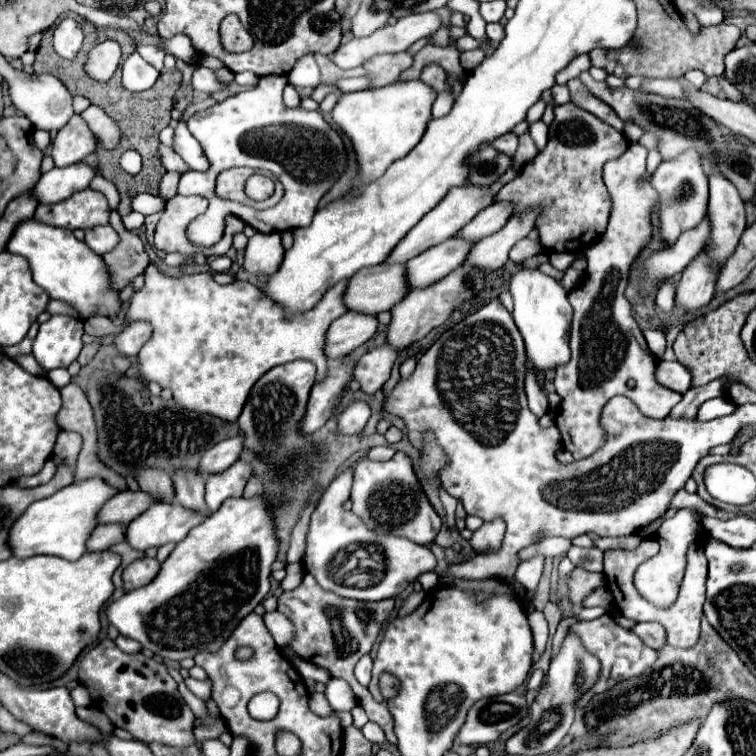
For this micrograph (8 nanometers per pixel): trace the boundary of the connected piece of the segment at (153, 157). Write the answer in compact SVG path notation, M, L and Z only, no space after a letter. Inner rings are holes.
M45 30L43 32L43 40L41 46L37 50L37 58L35 58L35 74L55 74L73 96L85 96L91 98L91 104L103 108L111 118L117 120L119 128L121 128L121 144L115 150L105 150L105 148L97 148L97 156L99 156L99 172L103 178L111 180L121 196L121 202L117 206L117 212L121 216L131 212L131 200L139 194L139 192L149 192L153 196L159 194L159 182L165 174L165 168L159 162L159 154L157 154L157 146L159 146L159 132L169 124L171 116L171 108L173 108L173 94L181 84L181 72L179 70L171 70L165 72L157 78L155 86L149 88L147 92L129 92L127 88L123 88L121 84L121 72L115 72L113 78L109 82L97 82L91 76L87 76L87 72L83 72L83 62L77 56L75 60L55 60L59 56L53 54L53 44L51 44L51 34L53 30ZM125 150L137 150L143 156L143 170L137 176L131 176L127 172L123 172L123 168L119 166L119 158Z

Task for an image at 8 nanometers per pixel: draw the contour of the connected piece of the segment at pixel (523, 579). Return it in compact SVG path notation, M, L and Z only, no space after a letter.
M535 556L531 560L525 560L519 564L517 572L515 572L515 580L531 594L535 594L539 578L543 572L543 556Z

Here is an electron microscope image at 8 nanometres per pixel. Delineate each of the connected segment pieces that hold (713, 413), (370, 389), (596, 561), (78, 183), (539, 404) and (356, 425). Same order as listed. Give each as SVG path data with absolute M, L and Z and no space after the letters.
M724 397L705 401L699 408L697 418L701 421L729 415L736 409L736 405Z
M383 344L367 352L355 368L355 380L361 384L361 390L367 394L375 394L377 390L381 390L381 386L389 380L391 368L401 352L403 348L393 348L391 344Z
M571 546L567 556L575 566L581 566L591 572L601 572L603 570L603 552L597 548L577 548Z
M77 162L67 168L53 168L41 174L39 182L33 188L33 194L43 204L57 204L61 200L67 200L71 194L85 190L95 174L97 170L85 162Z
M533 368L527 370L527 378L525 378L525 392L527 392L527 400L529 400L529 410L535 416L543 416L549 408L547 404L547 396L543 394L539 382L537 382L537 372Z
M355 400L355 402L347 404L347 408L337 416L337 432L341 436L359 434L365 428L369 416L371 416L369 404L363 400Z

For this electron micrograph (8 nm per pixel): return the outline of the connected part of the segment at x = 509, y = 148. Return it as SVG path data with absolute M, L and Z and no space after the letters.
M503 134L503 136L499 136L499 138L495 138L495 140L491 140L491 146L497 150L497 152L503 152L503 154L507 154L507 156L513 156L515 154L515 150L517 150L517 136L515 134Z

